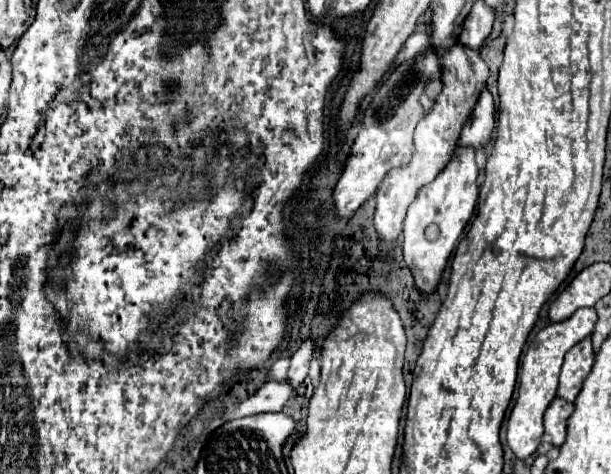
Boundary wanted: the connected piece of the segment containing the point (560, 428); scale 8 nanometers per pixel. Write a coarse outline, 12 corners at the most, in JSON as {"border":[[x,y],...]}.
{"border":[[556,397],[544,413],[544,429],[560,447],[572,403]]}

